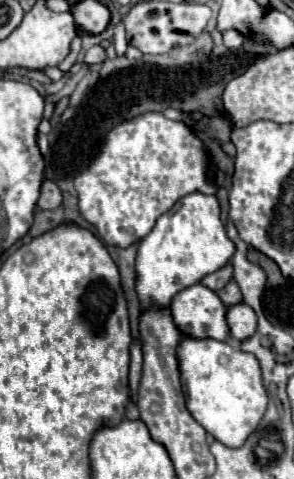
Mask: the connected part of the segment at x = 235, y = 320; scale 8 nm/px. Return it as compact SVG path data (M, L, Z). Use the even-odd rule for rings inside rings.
M235 304L227 310L227 322L231 330L231 338L235 342L243 342L245 338L251 338L257 330L257 314L247 304Z

